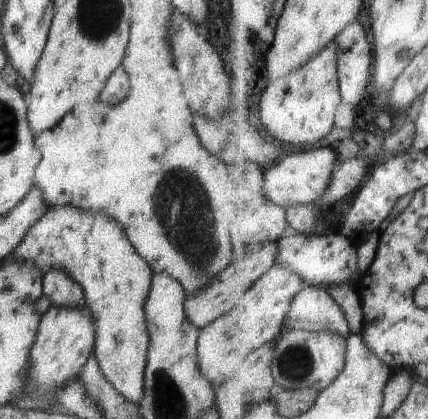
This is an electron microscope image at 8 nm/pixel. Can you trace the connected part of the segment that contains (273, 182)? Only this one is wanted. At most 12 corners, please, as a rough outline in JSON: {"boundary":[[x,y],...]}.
{"boundary":[[331,148],[293,152],[267,172],[285,210],[317,205],[338,169]]}

